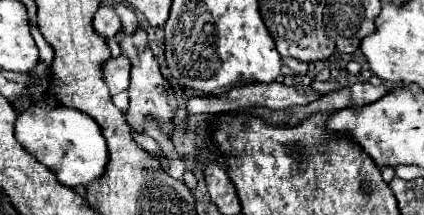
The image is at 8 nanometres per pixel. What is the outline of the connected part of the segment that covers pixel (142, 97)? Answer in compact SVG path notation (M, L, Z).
M139 29L133 35L119 35L121 53L131 59L131 85L129 85L129 109L125 113L125 121L135 133L145 133L145 121L153 119L159 129L171 137L173 135L173 117L177 111L177 97L171 83L161 75L159 63L147 47L147 33Z

